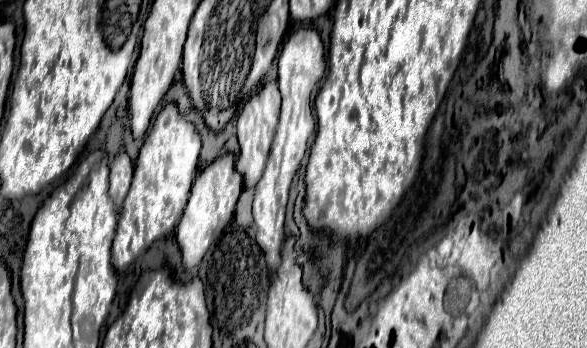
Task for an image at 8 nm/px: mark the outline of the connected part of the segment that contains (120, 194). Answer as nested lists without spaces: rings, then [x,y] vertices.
[[[119,152],[115,162],[111,164],[111,176],[109,176],[109,196],[113,198],[117,208],[123,206],[131,180],[133,180],[133,162],[127,154]]]

